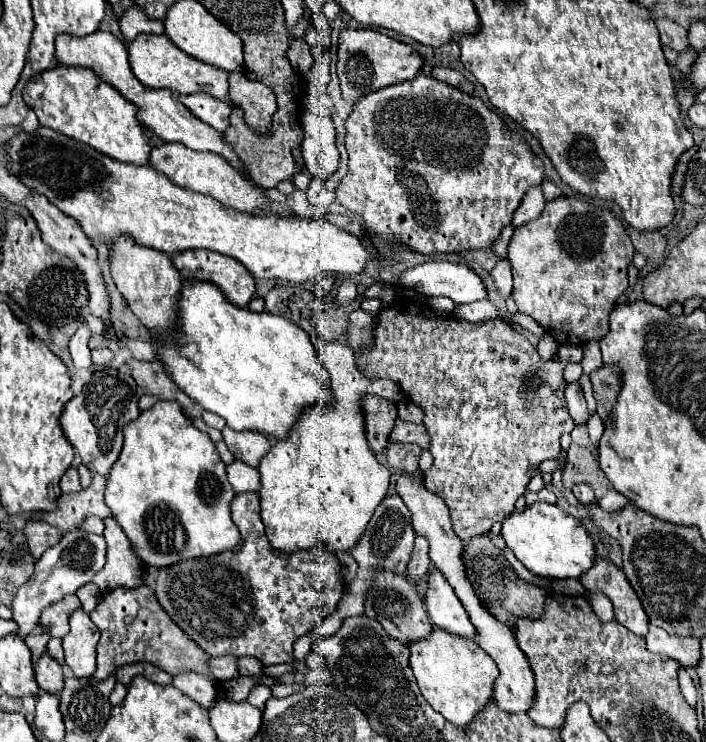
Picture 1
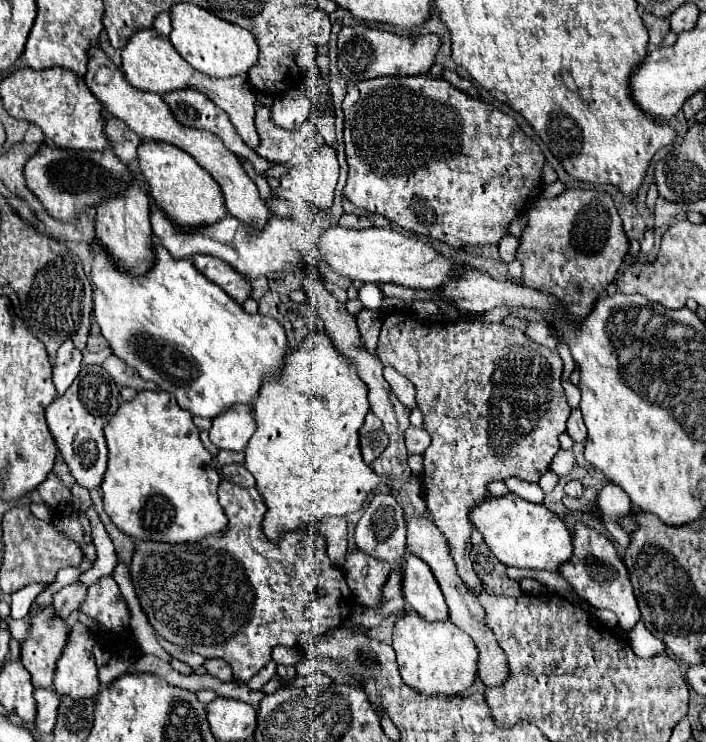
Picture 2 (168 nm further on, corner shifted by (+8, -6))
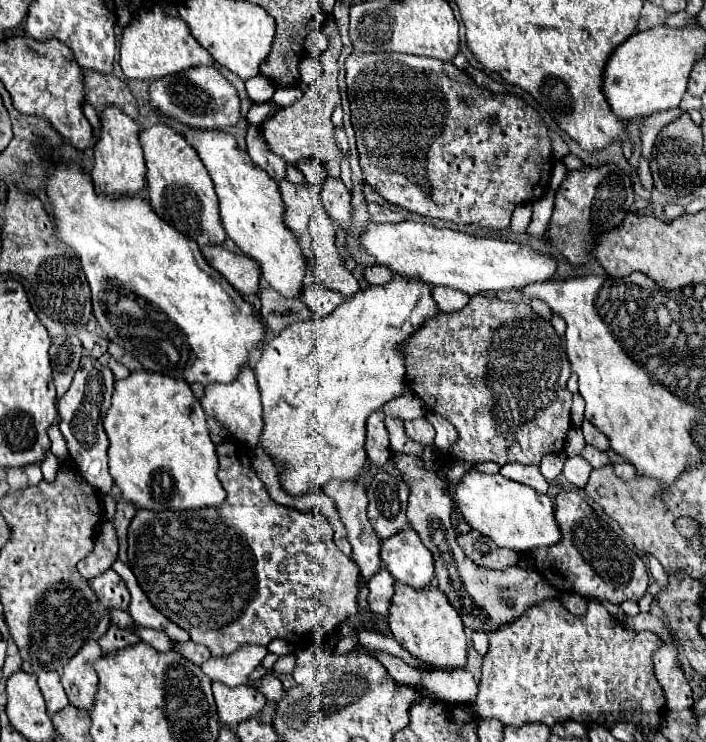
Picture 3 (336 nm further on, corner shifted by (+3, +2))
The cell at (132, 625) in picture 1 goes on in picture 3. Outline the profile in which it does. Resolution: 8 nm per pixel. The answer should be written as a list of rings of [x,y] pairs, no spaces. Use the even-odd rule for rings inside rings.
[[[107,569],[105,573],[91,579],[91,587],[95,589],[99,603],[107,609],[127,609],[129,605],[129,593],[123,583],[123,579],[113,571]]]

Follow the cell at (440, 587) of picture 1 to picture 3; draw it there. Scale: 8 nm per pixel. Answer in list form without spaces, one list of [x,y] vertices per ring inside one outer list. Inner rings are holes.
[[[403,529],[381,541],[381,559],[395,581],[415,589],[429,587],[435,579],[433,557],[413,529]]]

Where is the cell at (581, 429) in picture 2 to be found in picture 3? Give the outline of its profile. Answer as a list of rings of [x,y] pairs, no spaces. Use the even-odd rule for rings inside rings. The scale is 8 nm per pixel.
[[[583,421],[583,433],[585,433],[585,441],[589,443],[589,445],[595,445],[597,449],[601,449],[601,451],[607,451],[609,449],[609,439],[601,433],[601,431],[597,431],[589,421]]]

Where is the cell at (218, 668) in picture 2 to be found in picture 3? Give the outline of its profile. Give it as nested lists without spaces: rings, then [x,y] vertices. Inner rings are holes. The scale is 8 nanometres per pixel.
[[[173,641],[173,647],[177,649],[177,653],[181,653],[183,657],[187,657],[187,659],[193,661],[195,665],[205,663],[205,661],[211,657],[209,649],[205,649],[205,647],[199,645],[199,643],[193,643],[193,641],[185,641],[185,643],[181,643],[181,645]]]

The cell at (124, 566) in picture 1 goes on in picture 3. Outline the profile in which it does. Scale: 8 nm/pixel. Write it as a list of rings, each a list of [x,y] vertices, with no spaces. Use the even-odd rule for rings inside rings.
[[[245,645],[235,651],[235,655],[211,657],[200,668],[212,681],[225,683],[227,687],[239,687],[249,683],[249,673],[261,665],[267,655],[263,645]]]

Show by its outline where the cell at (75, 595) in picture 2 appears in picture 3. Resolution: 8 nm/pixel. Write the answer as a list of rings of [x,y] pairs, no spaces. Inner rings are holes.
[[[101,521],[95,529],[95,549],[77,563],[79,573],[85,579],[93,579],[99,573],[107,571],[117,559],[117,533],[113,521]]]

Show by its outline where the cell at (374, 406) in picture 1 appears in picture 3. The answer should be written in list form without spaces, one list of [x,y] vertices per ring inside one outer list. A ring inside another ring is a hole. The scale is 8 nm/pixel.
[[[375,411],[367,419],[367,439],[365,439],[365,451],[367,459],[371,465],[383,467],[391,459],[391,447],[389,447],[389,437],[387,429],[383,425],[383,415],[381,411]]]

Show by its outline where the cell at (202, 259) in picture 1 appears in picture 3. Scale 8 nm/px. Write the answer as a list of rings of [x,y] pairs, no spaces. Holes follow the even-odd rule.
[[[225,247],[203,249],[207,263],[217,269],[239,293],[257,293],[261,269],[259,263],[247,255],[227,251]]]

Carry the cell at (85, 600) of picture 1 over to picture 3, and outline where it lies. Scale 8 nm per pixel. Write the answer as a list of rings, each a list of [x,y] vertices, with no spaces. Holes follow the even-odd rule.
[[[112,609],[110,611],[110,616],[111,624],[117,625],[122,629],[129,629],[130,631],[134,631],[135,622],[133,621],[133,618],[130,616],[128,611]]]

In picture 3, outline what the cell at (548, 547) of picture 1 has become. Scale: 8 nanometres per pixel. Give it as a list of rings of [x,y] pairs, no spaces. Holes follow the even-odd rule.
[[[471,469],[455,485],[455,491],[451,493],[451,497],[455,503],[455,511],[459,511],[461,517],[473,529],[489,537],[499,547],[515,549],[517,553],[527,553],[529,549],[535,549],[535,547],[555,545],[561,537],[559,527],[555,523],[553,501],[547,495],[537,493],[535,489],[527,485],[505,479],[499,473],[489,475],[489,473]]]

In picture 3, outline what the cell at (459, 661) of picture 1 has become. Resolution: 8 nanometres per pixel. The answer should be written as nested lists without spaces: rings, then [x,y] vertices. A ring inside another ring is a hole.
[[[397,583],[395,595],[389,607],[389,629],[395,641],[405,647],[411,655],[427,661],[429,665],[447,665],[447,667],[463,667],[467,661],[467,637],[463,629],[463,621],[457,611],[447,601],[445,593],[437,587],[413,589],[409,585]]]

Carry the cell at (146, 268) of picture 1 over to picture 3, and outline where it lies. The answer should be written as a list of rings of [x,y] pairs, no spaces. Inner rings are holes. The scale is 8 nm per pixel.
[[[115,105],[99,113],[101,135],[95,145],[95,167],[91,171],[95,189],[105,195],[137,195],[145,189],[145,157],[139,145],[139,125]]]

